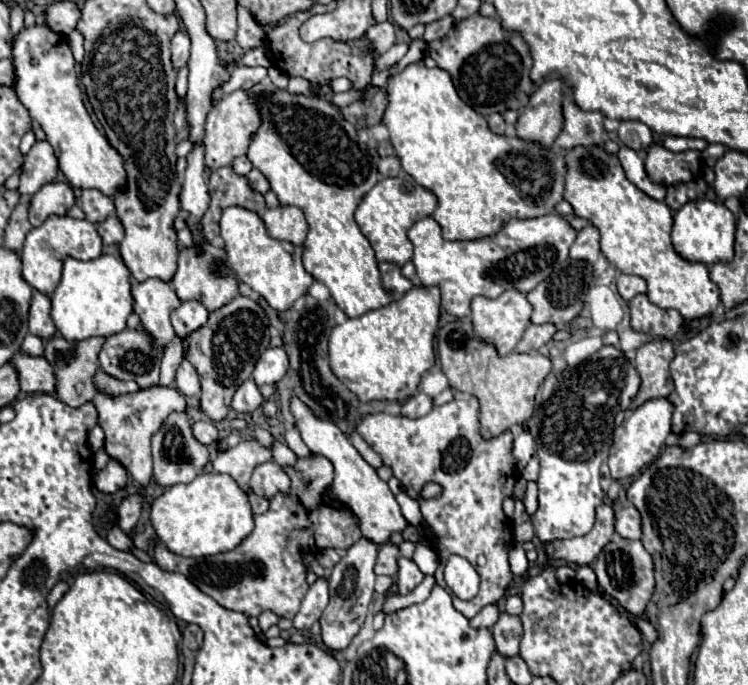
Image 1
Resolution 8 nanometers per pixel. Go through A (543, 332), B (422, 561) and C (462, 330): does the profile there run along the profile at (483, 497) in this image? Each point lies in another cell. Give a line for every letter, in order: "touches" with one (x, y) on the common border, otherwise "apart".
A: apart
B: touches (437, 557)
C: touches (479, 423)

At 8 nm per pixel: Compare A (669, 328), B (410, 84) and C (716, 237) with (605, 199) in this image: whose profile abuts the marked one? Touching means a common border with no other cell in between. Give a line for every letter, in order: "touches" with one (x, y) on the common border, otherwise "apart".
A: touches (666, 308)
B: touches (564, 174)
C: touches (678, 253)

